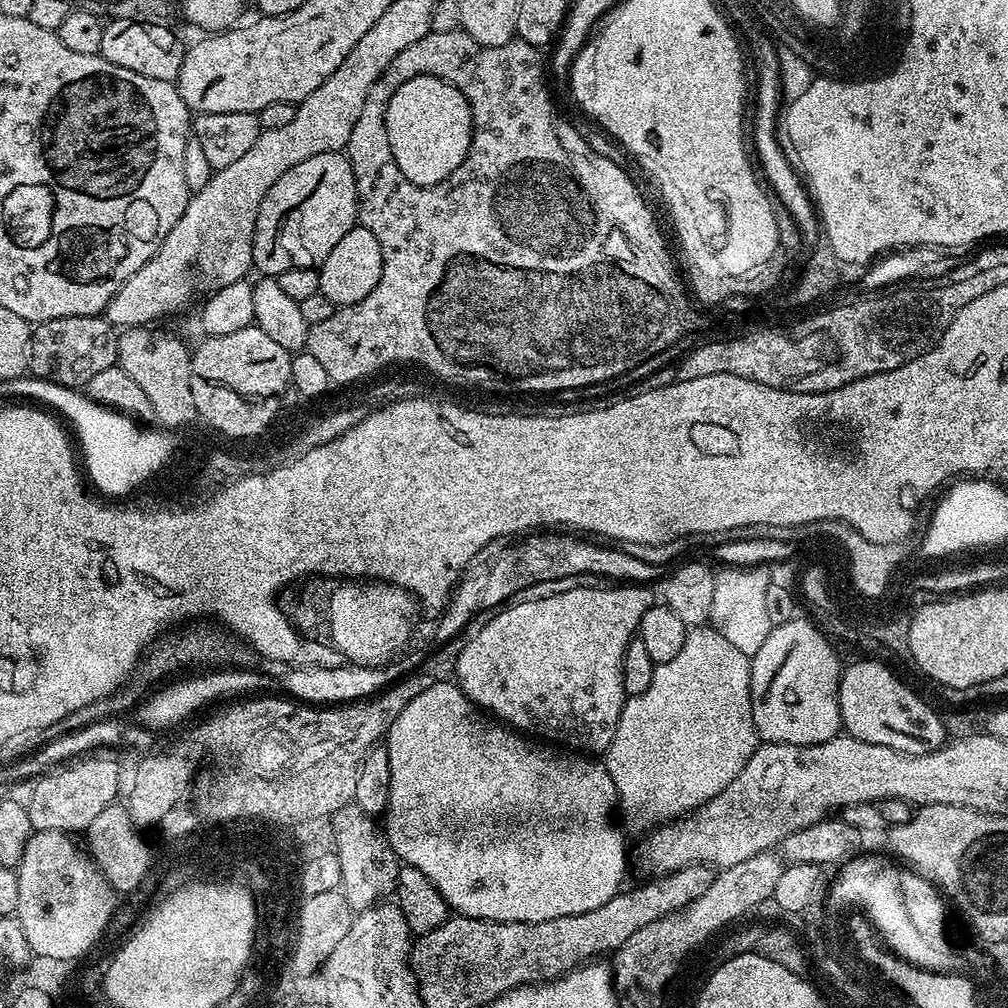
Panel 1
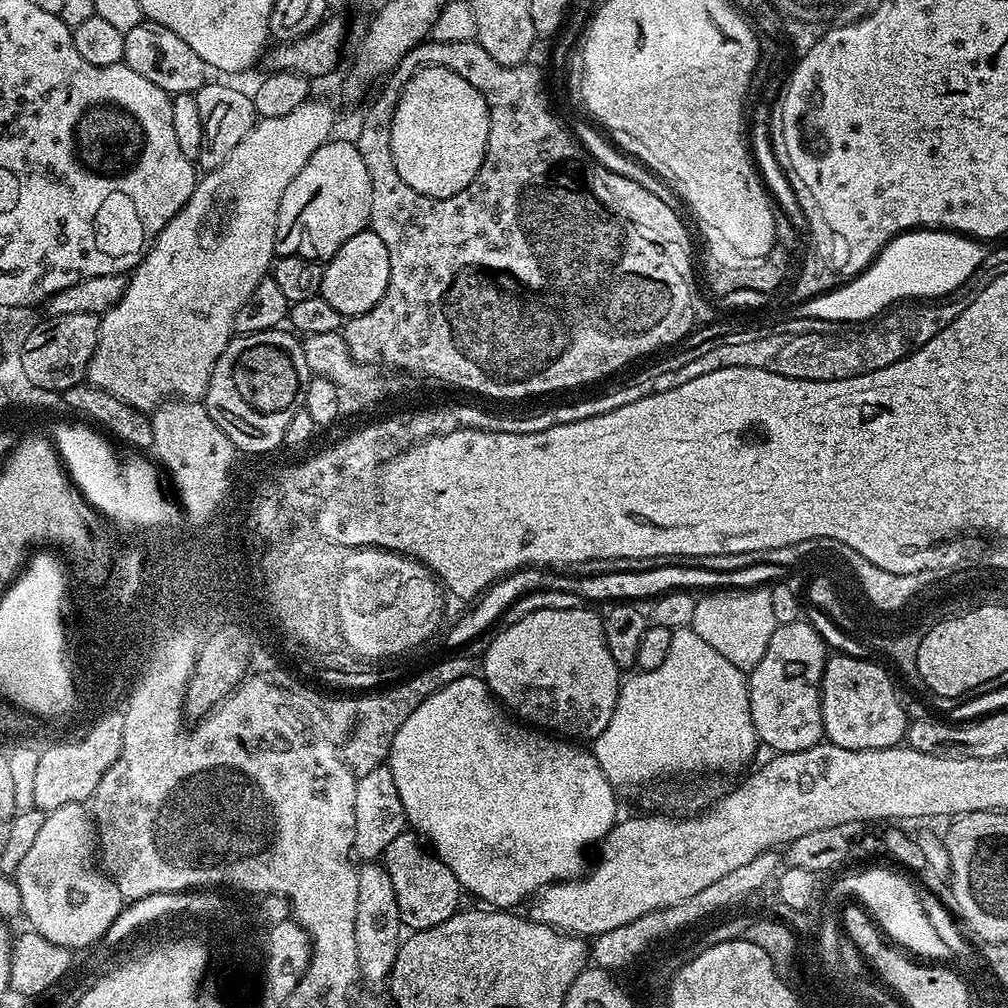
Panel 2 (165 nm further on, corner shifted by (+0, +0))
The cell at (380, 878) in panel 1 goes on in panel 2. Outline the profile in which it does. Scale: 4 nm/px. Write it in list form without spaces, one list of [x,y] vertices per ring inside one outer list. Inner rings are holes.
[[[361,863],[358,868],[358,918],[354,926],[359,979],[368,984],[383,985],[392,974],[401,939],[398,898],[394,898],[394,882],[390,882],[390,874],[384,869],[383,863]]]

